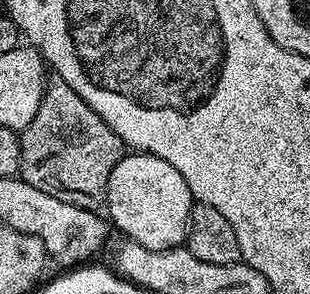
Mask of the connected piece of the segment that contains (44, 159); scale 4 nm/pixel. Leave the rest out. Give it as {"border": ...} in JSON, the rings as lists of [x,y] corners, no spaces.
{"border":[[[52,76],[47,79],[42,104],[34,120],[20,134],[22,168],[19,178],[34,184],[42,192],[66,200],[66,204],[99,211],[106,203],[106,188],[110,172],[126,153],[123,140],[66,84],[66,80]]]}

